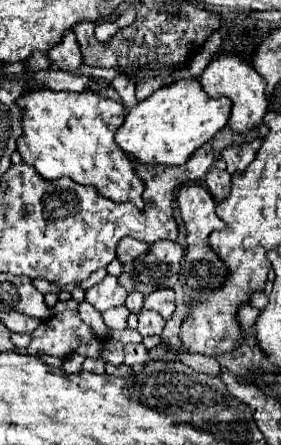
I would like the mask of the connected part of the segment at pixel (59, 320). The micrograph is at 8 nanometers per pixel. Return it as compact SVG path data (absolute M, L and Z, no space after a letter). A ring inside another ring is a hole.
M64 310L54 318L42 322L34 330L32 342L28 348L20 350L32 356L58 356L66 358L80 344L88 344L94 338L94 332L80 320L78 310Z

